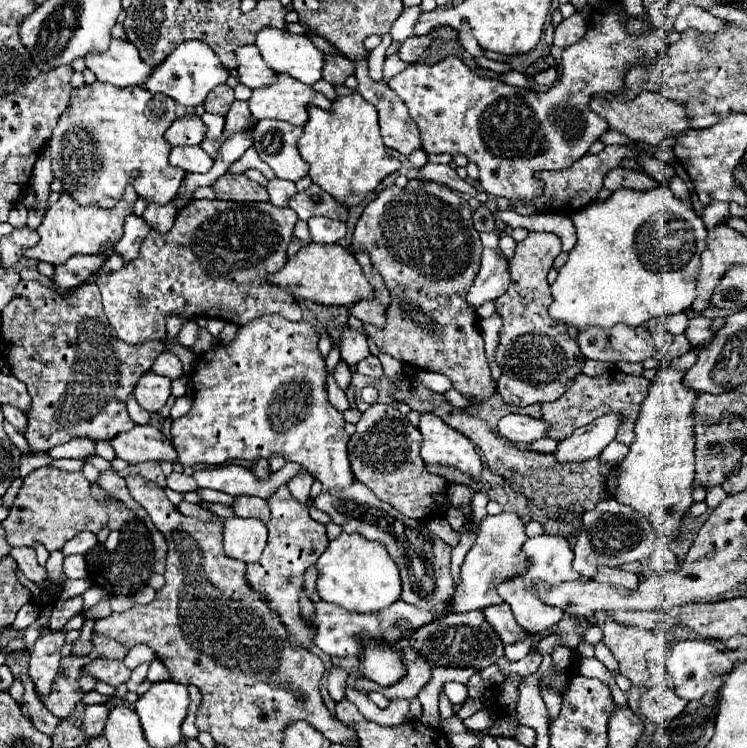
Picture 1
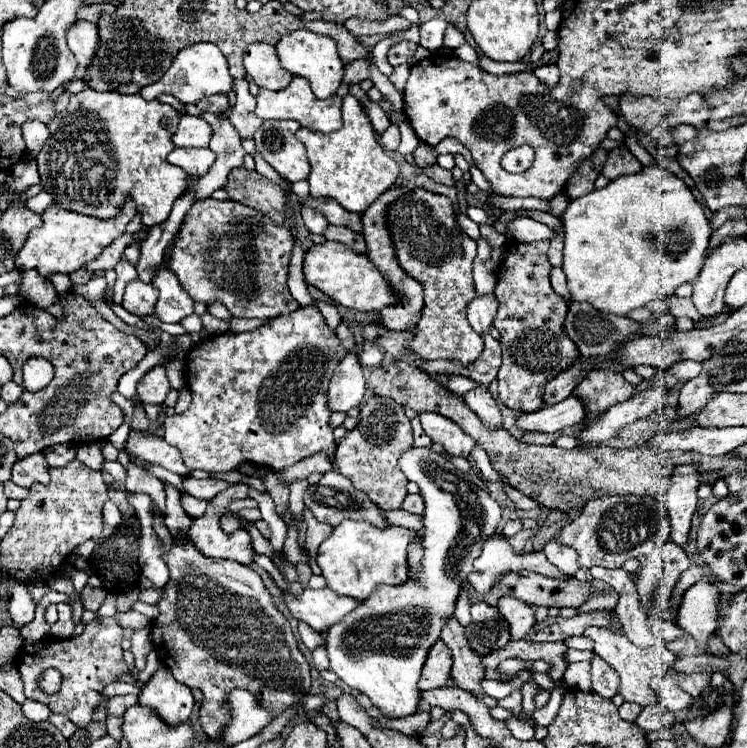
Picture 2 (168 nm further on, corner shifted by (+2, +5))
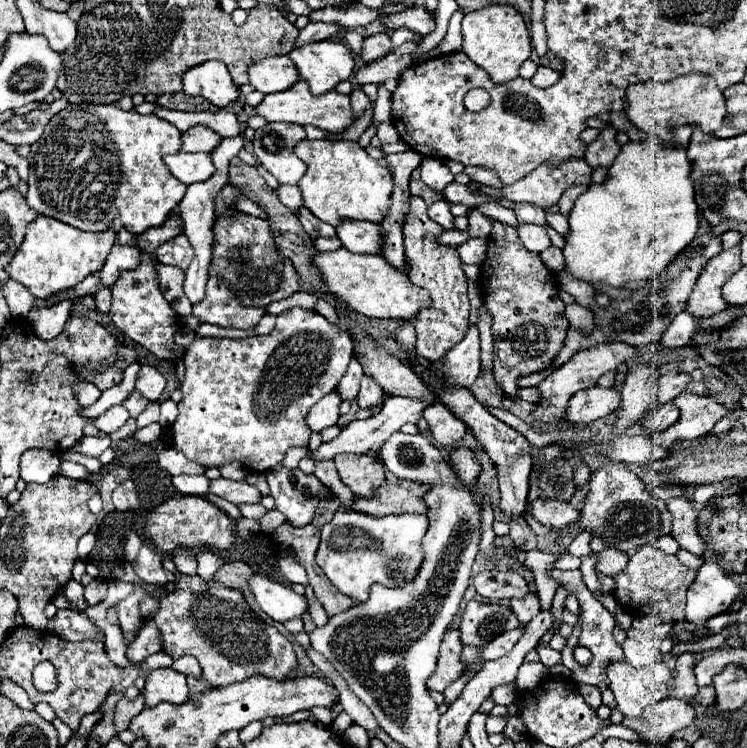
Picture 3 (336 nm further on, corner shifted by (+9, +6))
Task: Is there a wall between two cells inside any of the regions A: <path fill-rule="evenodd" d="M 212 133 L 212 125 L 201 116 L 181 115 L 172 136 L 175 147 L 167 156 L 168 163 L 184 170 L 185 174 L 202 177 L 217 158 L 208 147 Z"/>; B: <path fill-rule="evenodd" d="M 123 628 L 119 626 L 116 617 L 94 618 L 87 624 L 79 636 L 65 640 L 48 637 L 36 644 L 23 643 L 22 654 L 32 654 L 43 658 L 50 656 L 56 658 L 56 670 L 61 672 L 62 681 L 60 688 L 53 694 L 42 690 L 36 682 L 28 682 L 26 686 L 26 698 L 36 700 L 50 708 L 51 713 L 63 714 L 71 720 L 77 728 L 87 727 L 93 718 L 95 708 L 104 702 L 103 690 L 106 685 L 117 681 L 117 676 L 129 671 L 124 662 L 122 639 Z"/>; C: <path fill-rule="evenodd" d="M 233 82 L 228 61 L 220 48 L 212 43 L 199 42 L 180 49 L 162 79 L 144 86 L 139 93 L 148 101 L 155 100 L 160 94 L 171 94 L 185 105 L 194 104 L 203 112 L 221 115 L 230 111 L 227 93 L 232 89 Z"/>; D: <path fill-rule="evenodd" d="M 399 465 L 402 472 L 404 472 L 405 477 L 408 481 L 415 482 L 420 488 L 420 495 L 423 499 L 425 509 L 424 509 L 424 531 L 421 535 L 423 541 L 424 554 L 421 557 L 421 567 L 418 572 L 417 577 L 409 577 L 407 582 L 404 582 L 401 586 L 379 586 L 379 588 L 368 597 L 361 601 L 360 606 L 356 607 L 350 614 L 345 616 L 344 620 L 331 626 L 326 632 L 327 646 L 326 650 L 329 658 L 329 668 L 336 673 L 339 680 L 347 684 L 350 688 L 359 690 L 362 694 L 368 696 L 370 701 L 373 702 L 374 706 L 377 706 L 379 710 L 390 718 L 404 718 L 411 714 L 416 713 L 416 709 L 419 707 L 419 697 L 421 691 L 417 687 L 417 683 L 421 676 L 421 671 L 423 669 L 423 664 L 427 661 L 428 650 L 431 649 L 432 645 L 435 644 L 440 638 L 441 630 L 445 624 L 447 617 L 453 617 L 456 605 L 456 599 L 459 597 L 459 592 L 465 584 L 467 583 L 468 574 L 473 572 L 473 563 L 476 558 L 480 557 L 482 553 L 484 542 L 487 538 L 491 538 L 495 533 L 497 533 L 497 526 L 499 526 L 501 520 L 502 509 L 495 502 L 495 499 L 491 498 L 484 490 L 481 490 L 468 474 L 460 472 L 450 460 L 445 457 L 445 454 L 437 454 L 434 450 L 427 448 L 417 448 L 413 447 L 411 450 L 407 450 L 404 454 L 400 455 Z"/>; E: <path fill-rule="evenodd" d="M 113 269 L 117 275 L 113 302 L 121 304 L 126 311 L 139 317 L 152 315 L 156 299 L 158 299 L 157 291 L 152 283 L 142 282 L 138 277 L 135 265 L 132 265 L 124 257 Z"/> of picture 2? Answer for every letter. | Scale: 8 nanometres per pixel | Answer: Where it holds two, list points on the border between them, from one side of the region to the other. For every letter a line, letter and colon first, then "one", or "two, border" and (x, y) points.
A: two, border (175, 147), (191, 146), (207, 147)
B: one
C: two, border (226, 95), (222, 92), (210, 94), (203, 97), (198, 104)
D: one
E: two, border (139, 279), (134, 279), (125, 286), (121, 303)

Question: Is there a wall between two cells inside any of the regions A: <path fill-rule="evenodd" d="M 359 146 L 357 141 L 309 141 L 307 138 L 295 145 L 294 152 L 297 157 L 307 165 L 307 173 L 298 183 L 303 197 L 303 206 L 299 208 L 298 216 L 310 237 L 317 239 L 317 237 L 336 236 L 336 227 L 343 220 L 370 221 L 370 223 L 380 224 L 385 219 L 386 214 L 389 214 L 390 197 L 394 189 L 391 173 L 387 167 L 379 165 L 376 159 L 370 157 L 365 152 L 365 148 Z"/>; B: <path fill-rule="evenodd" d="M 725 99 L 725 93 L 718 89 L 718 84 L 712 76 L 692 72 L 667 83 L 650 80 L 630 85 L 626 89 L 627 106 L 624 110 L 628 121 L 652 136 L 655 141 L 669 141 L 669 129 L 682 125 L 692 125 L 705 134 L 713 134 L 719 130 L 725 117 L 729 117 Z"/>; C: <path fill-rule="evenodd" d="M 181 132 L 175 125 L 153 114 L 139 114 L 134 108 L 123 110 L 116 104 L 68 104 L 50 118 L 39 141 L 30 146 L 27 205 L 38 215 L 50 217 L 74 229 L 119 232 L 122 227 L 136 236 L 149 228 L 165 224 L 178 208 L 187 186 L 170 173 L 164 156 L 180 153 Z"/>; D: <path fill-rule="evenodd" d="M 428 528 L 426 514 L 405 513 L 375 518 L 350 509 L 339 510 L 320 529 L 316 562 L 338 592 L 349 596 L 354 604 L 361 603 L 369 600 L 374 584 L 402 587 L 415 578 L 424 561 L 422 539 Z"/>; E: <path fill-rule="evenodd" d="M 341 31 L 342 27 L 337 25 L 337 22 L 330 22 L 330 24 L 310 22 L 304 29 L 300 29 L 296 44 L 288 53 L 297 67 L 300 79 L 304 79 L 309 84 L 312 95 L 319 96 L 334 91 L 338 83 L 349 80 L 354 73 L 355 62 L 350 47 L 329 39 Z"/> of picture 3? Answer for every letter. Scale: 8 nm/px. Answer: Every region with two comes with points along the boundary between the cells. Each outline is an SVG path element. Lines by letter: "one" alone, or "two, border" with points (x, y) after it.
A: two, border (303, 206), (306, 206), (324, 222), (335, 227)
B: one
C: one
D: one
E: two, border (329, 40), (317, 40), (294, 48)

